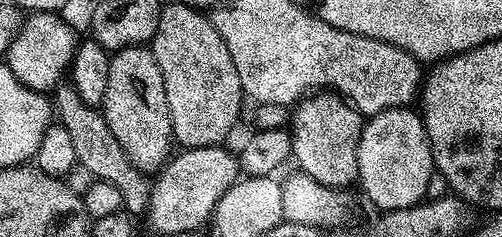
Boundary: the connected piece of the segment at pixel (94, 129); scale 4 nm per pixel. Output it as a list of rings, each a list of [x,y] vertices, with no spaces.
[[[64,82],[54,92],[54,116],[70,133],[77,165],[81,169],[84,167],[89,172],[89,177],[106,180],[118,186],[118,194],[122,194],[124,203],[123,211],[129,214],[147,213],[148,199],[152,193],[149,177],[133,166],[130,158],[126,158],[122,146],[118,146],[118,138],[110,134],[110,126],[106,122],[103,111],[82,102],[82,98],[78,98],[78,90],[74,90],[71,83]]]

